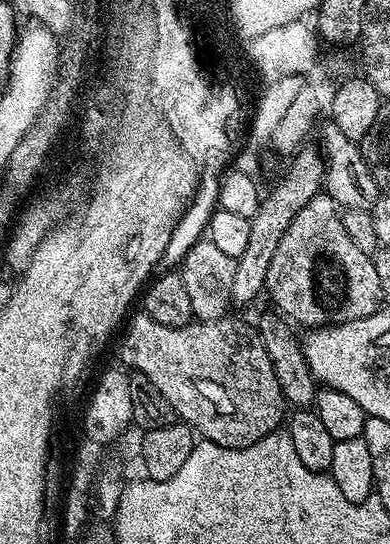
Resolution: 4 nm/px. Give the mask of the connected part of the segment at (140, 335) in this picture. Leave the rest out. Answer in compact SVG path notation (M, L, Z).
M138 311L132 317L122 337L121 364L131 365L130 369L135 373L143 373L168 399L175 414L201 440L211 441L225 449L243 449L275 432L281 421L283 424L284 398L280 383L276 383L276 371L272 367L272 359L268 359L268 351L264 351L262 336L251 322L249 325L246 321L237 321L234 315L227 315L219 321L195 319L184 327L164 327L164 323L156 323L156 319L149 317L145 311Z

